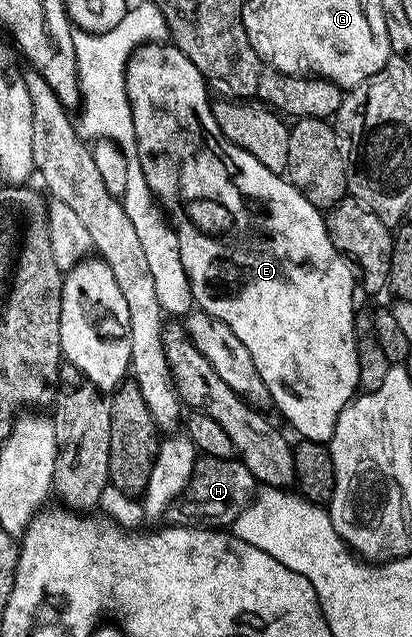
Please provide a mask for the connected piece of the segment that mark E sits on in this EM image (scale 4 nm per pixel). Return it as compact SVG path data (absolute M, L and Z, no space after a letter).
M174 43L141 44L127 61L125 87L129 92L128 101L132 107L137 160L148 181L148 187L154 193L154 200L165 210L179 240L181 263L184 264L185 275L191 284L194 304L202 312L221 319L221 323L225 323L225 327L229 327L229 331L233 331L233 335L237 335L237 339L245 343L249 355L253 355L253 364L257 367L261 379L265 379L265 387L269 387L272 406L276 410L279 408L280 415L300 433L298 436L305 441L330 442L341 411L356 396L359 389L357 341L353 327L357 300L354 293L357 293L357 284L351 269L352 263L339 253L333 245L333 239L329 237L324 214L317 207L313 207L313 203L309 203L305 195L298 193L286 176L269 171L269 167L265 167L265 163L257 163L257 159L253 159L249 151L225 139L211 110L212 98L207 97L207 82L204 81L201 71L197 71L197 67L189 63L189 59Z

